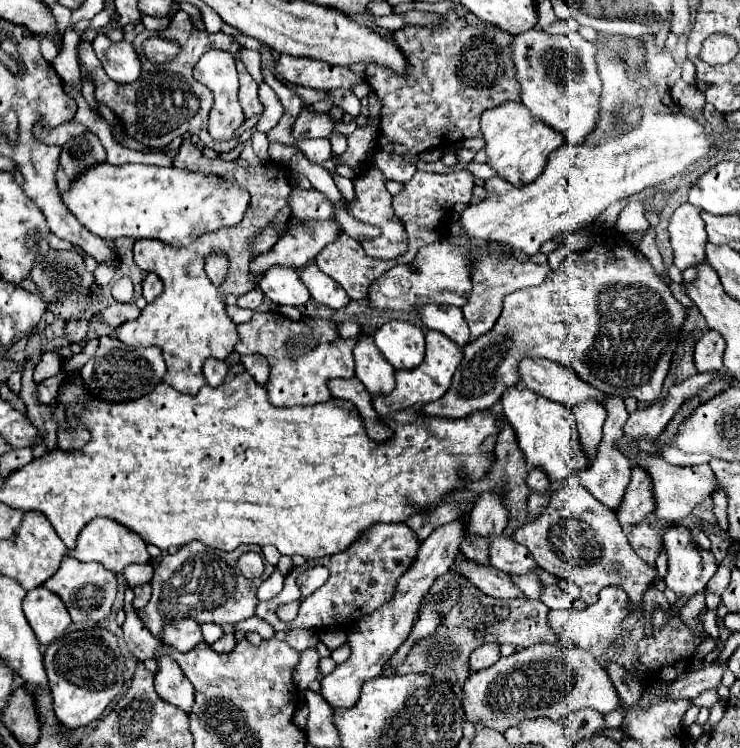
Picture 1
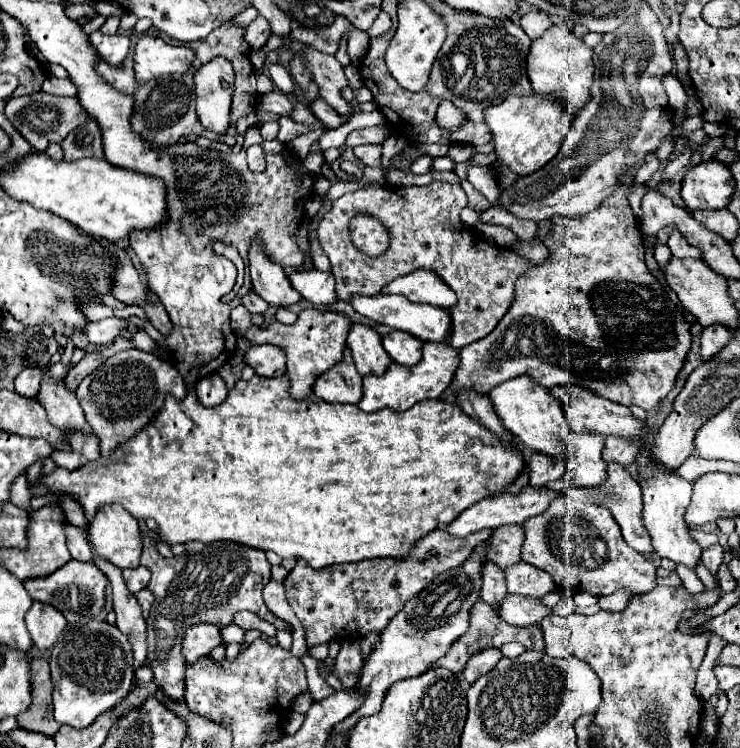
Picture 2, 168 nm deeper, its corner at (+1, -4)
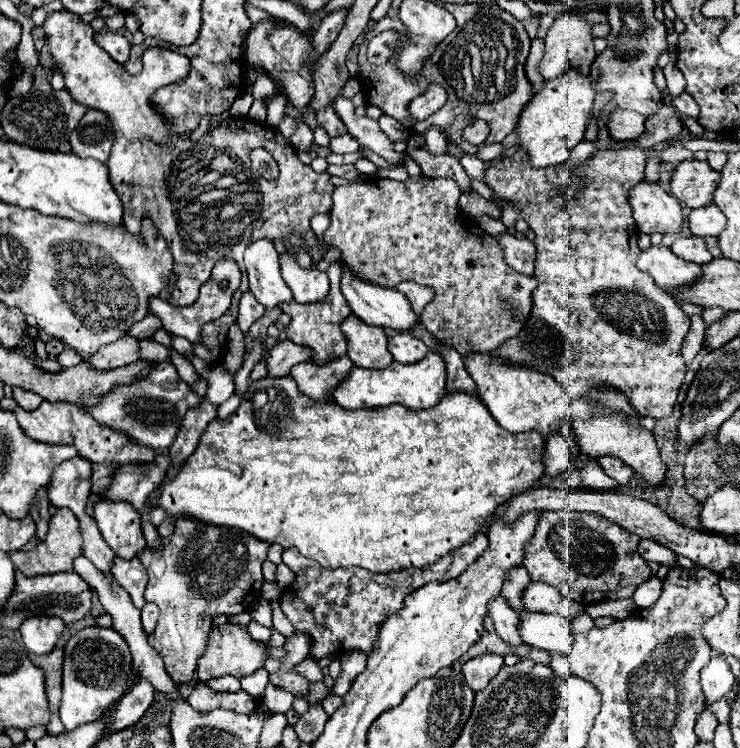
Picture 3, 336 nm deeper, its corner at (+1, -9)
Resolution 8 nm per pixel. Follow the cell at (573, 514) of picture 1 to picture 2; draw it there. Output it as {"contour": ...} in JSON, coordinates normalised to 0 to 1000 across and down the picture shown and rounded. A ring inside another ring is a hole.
{"contour":[[[769,662],[753,664],[750,670],[745,670],[736,686],[712,694],[707,699],[707,707],[709,707],[709,723],[704,731],[704,747],[726,761],[745,766],[755,782],[766,777],[769,782],[785,790],[793,790],[799,795],[826,795],[834,787],[850,787],[855,793],[874,793],[885,785],[888,766],[885,766],[882,753],[842,723],[834,697],[826,691],[826,683],[815,675],[780,672]]]}

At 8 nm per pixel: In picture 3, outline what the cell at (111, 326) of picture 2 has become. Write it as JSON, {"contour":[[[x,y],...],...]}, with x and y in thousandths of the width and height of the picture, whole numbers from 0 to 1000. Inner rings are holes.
{"contour":[[[196,422],[191,430],[182,430],[169,447],[172,449],[180,449],[180,452],[188,452],[188,455],[193,455],[193,452],[204,452],[207,449],[207,444],[212,441],[212,439],[218,439],[218,430],[215,430],[215,425],[209,425],[209,422]]]}

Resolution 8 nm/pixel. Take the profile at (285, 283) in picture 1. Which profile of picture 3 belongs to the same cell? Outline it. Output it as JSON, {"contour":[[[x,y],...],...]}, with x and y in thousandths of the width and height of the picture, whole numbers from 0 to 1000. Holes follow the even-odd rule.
{"contour":[[[345,321],[331,334],[331,358],[336,388],[358,409],[372,412],[380,404],[393,404],[396,393],[377,364],[377,342],[366,321]]]}

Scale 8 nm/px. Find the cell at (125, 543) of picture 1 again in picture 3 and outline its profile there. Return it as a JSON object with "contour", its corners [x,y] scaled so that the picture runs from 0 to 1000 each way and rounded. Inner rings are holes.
{"contour":[[[128,671],[128,698],[147,733],[166,749],[182,746],[196,733],[191,687],[172,671]]]}

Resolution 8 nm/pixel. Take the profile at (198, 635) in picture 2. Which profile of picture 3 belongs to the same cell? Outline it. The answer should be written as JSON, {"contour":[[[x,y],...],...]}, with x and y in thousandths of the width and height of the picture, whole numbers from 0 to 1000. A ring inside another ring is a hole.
{"contour":[[[304,834],[304,837],[285,842],[285,848],[280,853],[280,864],[277,864],[274,874],[269,877],[264,901],[272,912],[280,912],[280,909],[301,904],[301,901],[312,901],[318,906],[326,906],[326,904],[334,904],[334,901],[345,898],[347,893],[353,893],[358,880],[361,880],[358,861],[339,856],[334,842],[323,834]]]}

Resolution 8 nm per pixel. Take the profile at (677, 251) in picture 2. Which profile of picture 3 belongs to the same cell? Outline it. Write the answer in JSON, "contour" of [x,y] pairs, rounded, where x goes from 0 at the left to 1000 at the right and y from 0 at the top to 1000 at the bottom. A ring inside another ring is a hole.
{"contour":[[[931,316],[931,318],[915,318],[907,329],[907,337],[928,350],[942,350],[942,353],[955,353],[964,348],[961,337],[953,329],[953,321],[945,316]]]}

